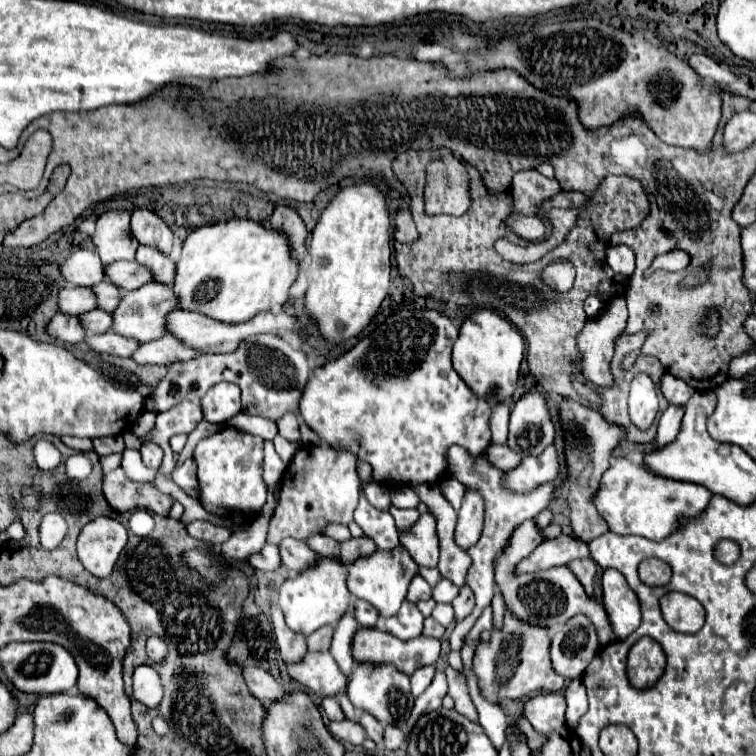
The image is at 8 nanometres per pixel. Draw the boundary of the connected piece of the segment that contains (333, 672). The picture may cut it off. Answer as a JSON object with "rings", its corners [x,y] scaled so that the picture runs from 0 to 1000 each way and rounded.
{"rings":[[[407,862],[399,876],[381,878],[381,889],[399,907],[421,921],[447,921],[458,915],[460,897],[450,889],[447,878],[434,862]]]}

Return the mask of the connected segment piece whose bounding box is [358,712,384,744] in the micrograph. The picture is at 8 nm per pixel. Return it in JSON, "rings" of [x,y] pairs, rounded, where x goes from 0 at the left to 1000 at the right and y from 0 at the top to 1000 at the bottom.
{"rings":[[[476,942],[474,955],[481,960],[487,976],[492,976],[497,984],[505,984],[505,968],[508,968],[508,963],[505,963],[505,958],[495,947],[489,947],[484,942]]]}

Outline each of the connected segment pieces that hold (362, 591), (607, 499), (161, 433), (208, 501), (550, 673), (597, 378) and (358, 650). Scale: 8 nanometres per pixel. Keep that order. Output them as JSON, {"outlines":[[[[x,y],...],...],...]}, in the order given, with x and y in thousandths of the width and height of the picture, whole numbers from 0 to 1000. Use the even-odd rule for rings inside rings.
{"outlines":[[[[526,722],[524,730],[495,730],[484,738],[474,738],[463,751],[460,751],[460,780],[489,796],[503,817],[516,817],[516,815],[524,815],[524,810],[529,807],[534,791],[537,791],[537,783],[540,783],[540,775],[545,770],[545,765],[553,759],[553,746],[545,741],[545,735],[532,725]]],[[[812,606],[794,635],[786,656],[786,672],[794,677],[807,704],[847,706],[860,714],[876,714],[897,698],[897,683],[921,683],[939,661],[939,648],[915,638],[897,638],[860,627],[847,611]]],[[[238,532],[235,537],[209,545],[206,563],[198,574],[198,583],[209,587],[217,598],[222,598],[222,587],[233,574],[251,574],[267,558],[267,542],[262,532]]],[[[307,566],[291,569],[262,585],[257,595],[257,608],[262,614],[262,646],[265,667],[272,677],[286,683],[304,683],[315,677],[323,685],[336,685],[352,664],[352,640],[347,635],[347,587],[344,579],[312,571]]],[[[669,810],[667,831],[651,833],[651,847],[646,852],[638,849],[627,865],[624,889],[632,899],[638,923],[659,931],[669,923],[675,926],[693,923],[706,913],[728,913],[728,915],[743,913],[746,897],[730,886],[725,857],[728,857],[725,831],[698,828],[675,815],[675,810]]],[[[796,392],[796,397],[799,397],[799,407],[794,410],[791,418],[775,423],[770,439],[762,444],[762,458],[770,466],[767,492],[770,492],[772,503],[786,508],[788,513],[810,513],[812,511],[812,497],[807,492],[807,476],[810,476],[810,468],[812,468],[812,450],[828,431],[831,410],[828,410],[825,392],[817,392],[817,394]]],[[[476,831],[471,836],[471,847],[466,847],[466,868],[471,876],[479,876],[479,878],[524,878],[524,884],[529,884],[529,889],[542,894],[550,884],[574,878],[579,873],[582,847],[566,844],[566,841],[553,841],[553,844],[534,849],[534,847],[526,847],[526,844],[516,841],[513,836],[505,836],[497,831]]]]}

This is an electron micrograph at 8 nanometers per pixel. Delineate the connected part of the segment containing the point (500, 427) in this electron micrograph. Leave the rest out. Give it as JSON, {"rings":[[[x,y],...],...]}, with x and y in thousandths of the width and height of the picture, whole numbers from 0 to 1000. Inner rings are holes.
{"rings":[[[656,534],[651,540],[651,553],[648,553],[648,569],[651,569],[651,587],[669,587],[672,577],[672,537],[669,534]]]}

